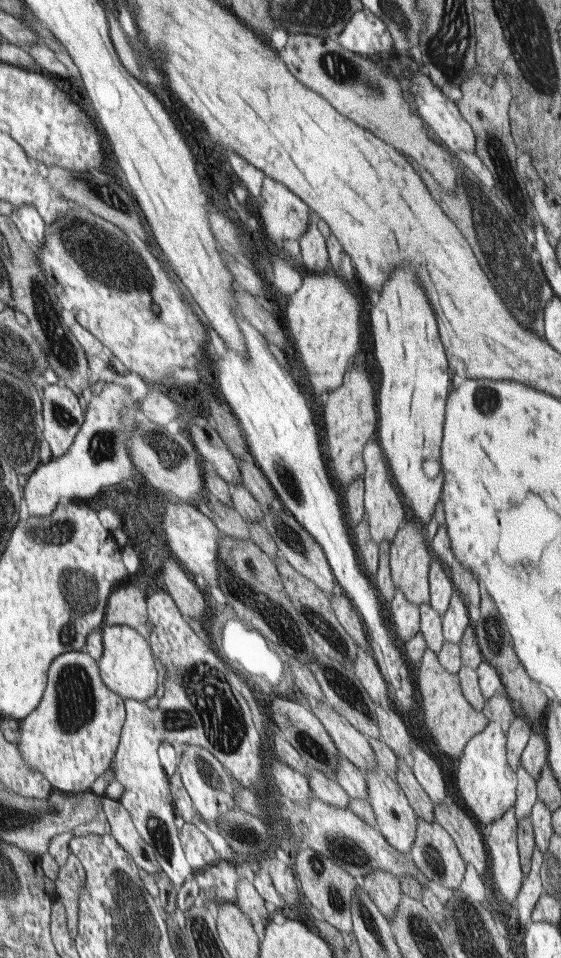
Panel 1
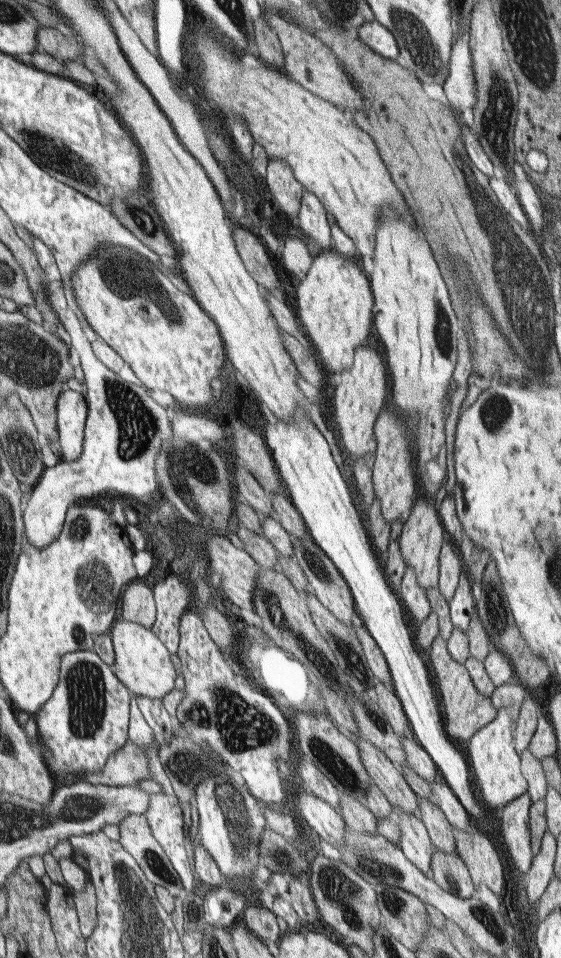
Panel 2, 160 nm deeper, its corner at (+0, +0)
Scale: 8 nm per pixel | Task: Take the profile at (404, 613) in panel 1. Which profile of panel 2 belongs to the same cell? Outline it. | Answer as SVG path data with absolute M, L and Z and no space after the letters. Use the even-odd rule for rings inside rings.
M412 568L405 570L404 577L401 580L400 588L397 590L396 595L402 602L402 606L408 610L410 618L421 624L428 618L432 611L428 595L425 588L420 586L416 574Z

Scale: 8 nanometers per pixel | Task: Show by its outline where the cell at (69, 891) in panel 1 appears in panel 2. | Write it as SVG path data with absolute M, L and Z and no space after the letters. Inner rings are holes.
M87 875L87 886L85 886L84 890L73 890L69 885L68 890L71 894L72 903L78 913L82 936L88 938L95 931L99 921L94 885L90 882L90 878Z

